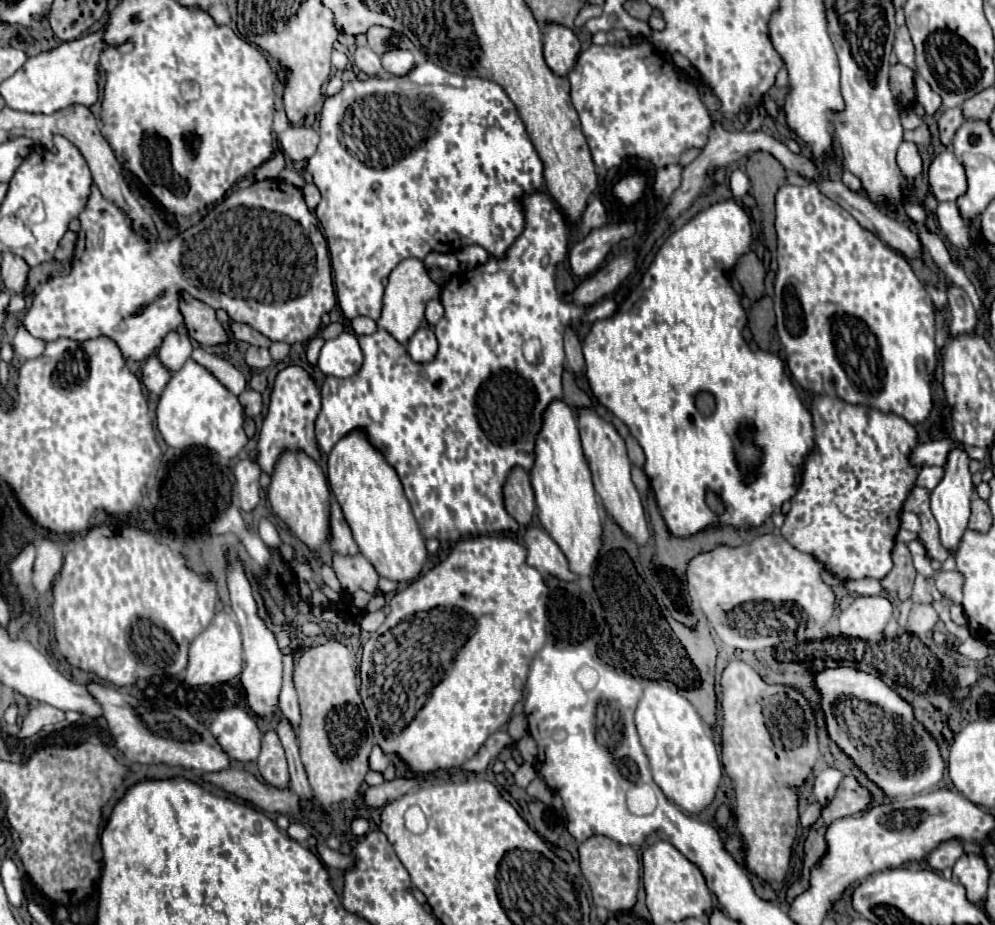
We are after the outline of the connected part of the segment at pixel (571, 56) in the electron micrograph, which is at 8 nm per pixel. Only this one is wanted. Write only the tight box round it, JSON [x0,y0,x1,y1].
[543,24,579,76]

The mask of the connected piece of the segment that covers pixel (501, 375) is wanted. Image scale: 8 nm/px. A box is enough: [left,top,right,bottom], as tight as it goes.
[315,192,617,542]

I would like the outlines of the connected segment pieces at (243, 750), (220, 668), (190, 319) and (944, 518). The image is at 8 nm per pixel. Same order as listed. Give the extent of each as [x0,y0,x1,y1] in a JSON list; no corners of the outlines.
[[209,708,261,762],[185,612,243,686],[181,294,229,346],[931,450,973,554]]

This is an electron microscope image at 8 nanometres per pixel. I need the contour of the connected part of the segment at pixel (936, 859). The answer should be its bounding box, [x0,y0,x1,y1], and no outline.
[927,838,963,870]

